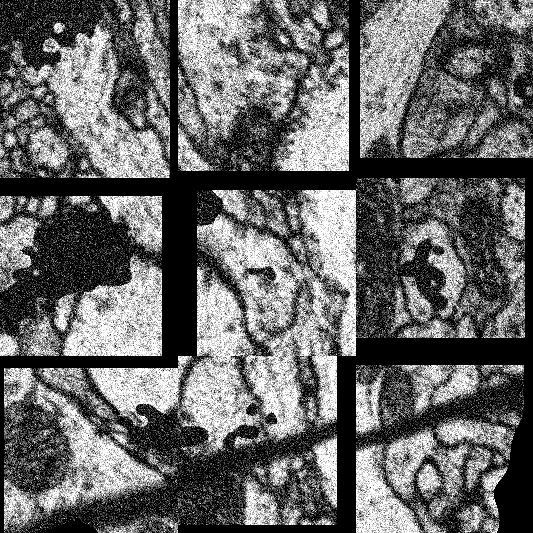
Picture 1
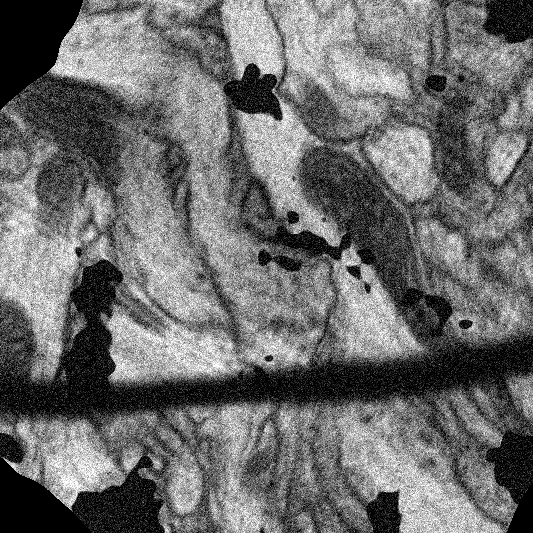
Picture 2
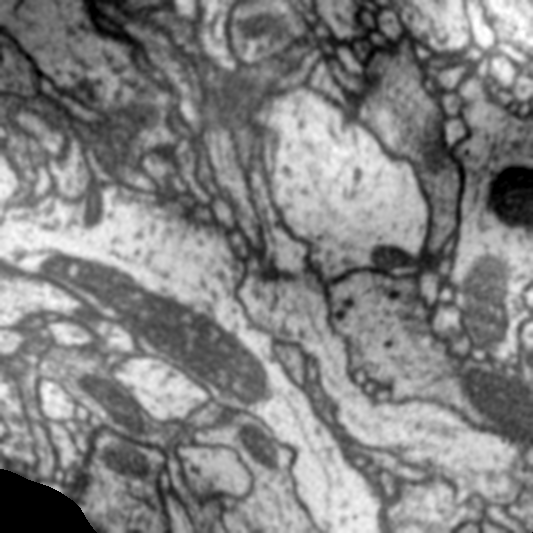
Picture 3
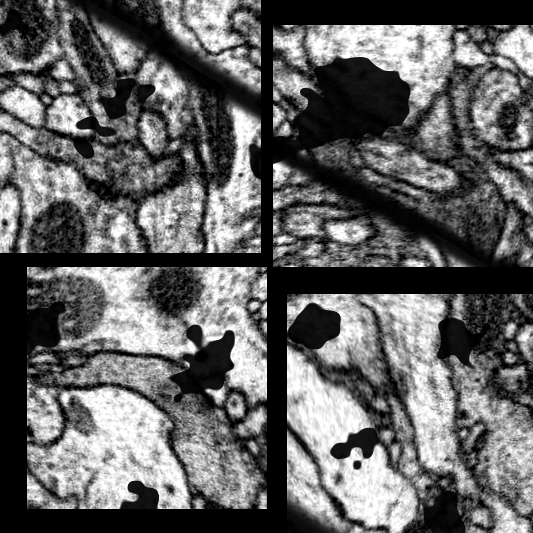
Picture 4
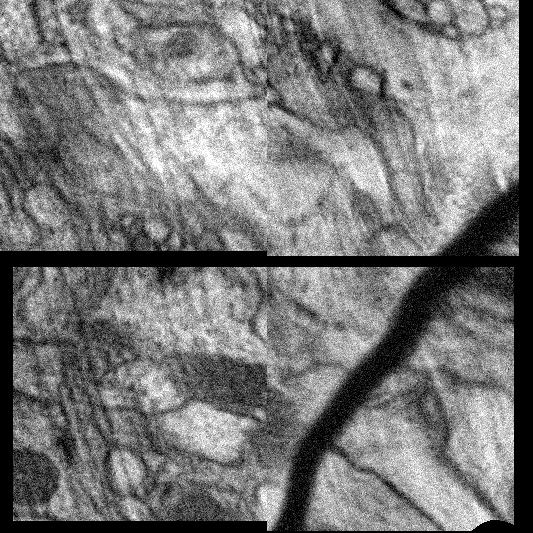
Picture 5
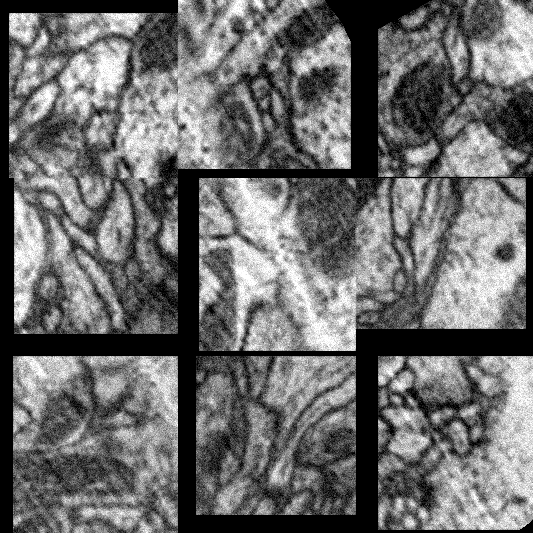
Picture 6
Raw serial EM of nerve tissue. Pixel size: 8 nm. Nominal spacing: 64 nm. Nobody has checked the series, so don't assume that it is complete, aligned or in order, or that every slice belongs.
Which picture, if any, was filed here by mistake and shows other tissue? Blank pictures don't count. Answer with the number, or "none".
none

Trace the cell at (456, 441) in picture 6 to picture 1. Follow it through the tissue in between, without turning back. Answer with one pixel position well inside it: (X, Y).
(1, 208)

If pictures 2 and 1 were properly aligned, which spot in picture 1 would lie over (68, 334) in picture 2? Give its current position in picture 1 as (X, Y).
(93, 416)

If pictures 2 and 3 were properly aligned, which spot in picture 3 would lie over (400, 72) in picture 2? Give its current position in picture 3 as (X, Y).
(188, 468)

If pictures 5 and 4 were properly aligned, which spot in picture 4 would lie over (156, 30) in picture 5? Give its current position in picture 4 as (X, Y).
(530, 130)

